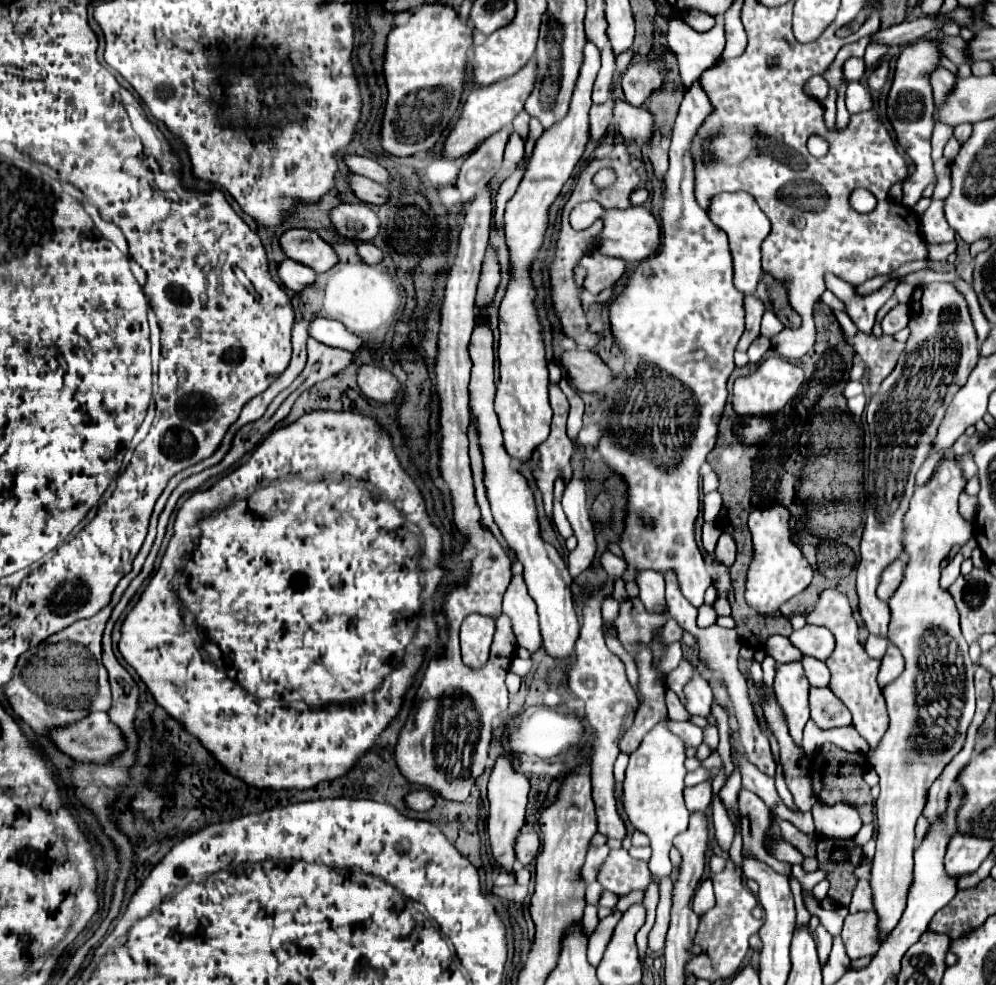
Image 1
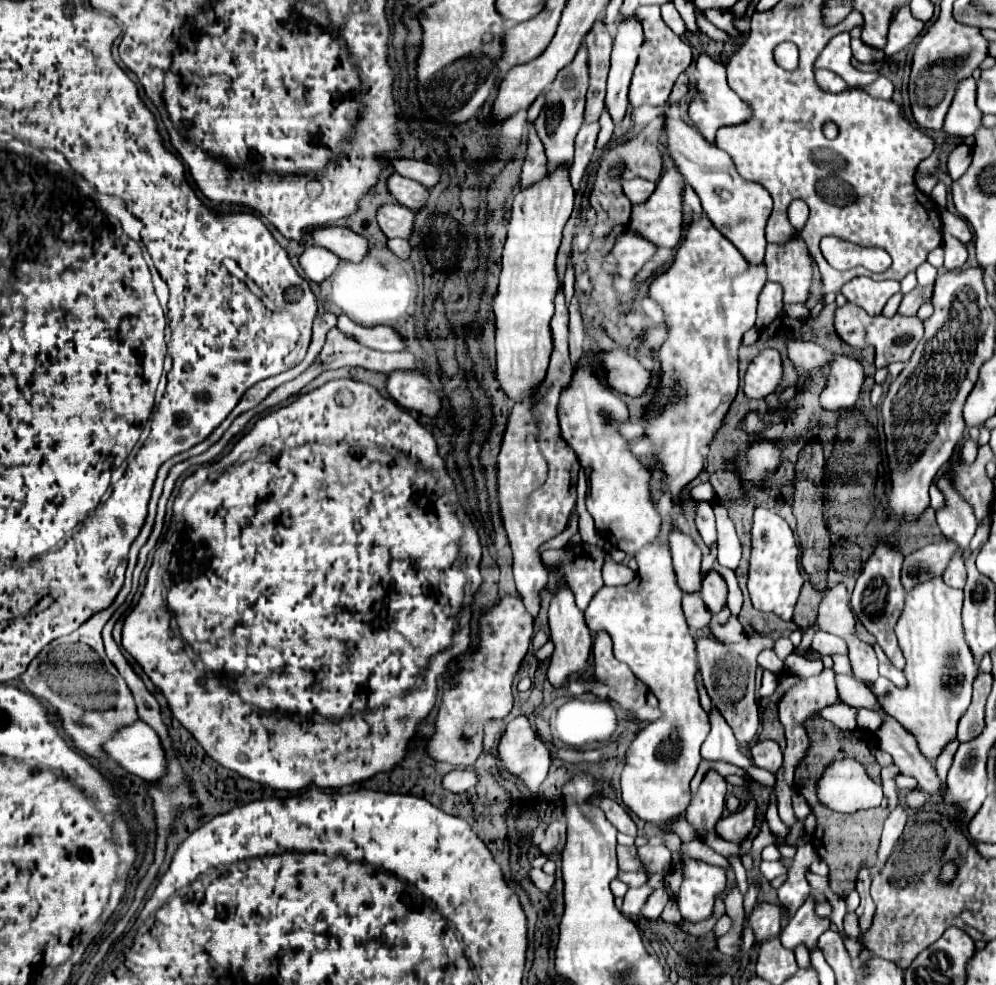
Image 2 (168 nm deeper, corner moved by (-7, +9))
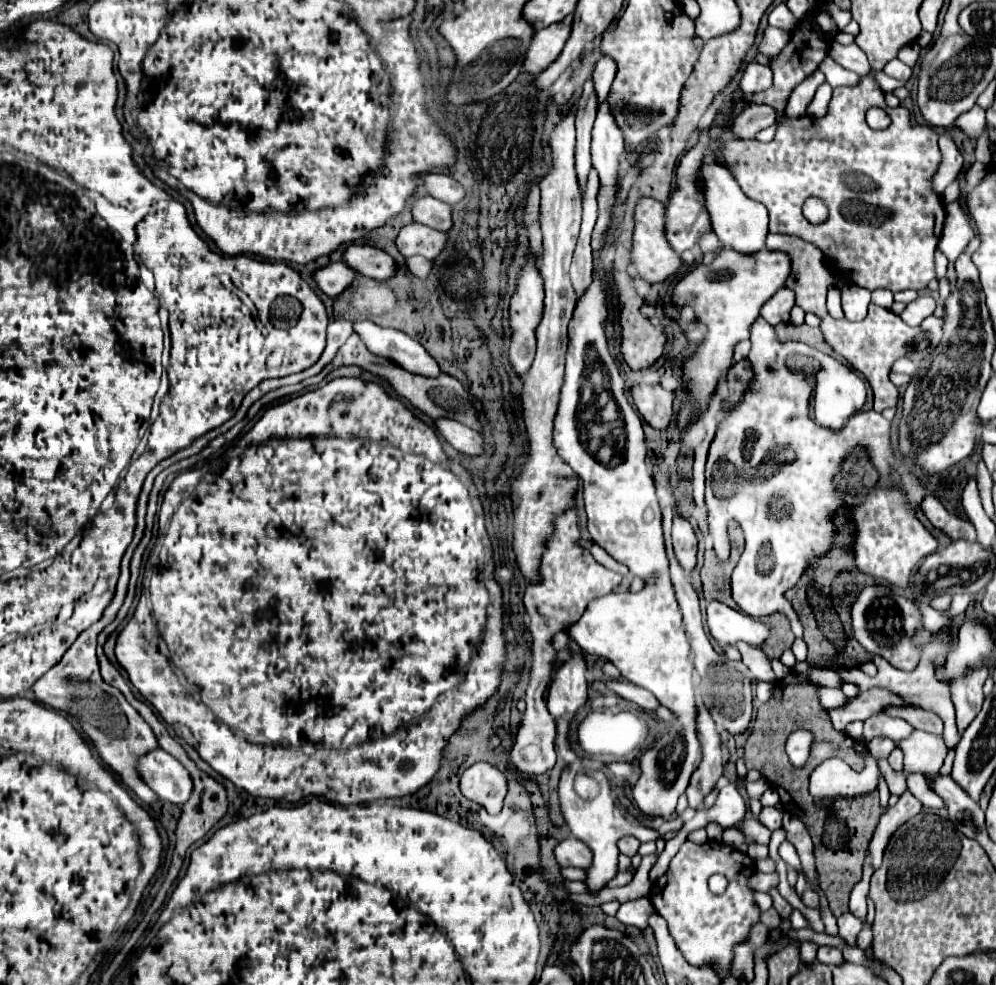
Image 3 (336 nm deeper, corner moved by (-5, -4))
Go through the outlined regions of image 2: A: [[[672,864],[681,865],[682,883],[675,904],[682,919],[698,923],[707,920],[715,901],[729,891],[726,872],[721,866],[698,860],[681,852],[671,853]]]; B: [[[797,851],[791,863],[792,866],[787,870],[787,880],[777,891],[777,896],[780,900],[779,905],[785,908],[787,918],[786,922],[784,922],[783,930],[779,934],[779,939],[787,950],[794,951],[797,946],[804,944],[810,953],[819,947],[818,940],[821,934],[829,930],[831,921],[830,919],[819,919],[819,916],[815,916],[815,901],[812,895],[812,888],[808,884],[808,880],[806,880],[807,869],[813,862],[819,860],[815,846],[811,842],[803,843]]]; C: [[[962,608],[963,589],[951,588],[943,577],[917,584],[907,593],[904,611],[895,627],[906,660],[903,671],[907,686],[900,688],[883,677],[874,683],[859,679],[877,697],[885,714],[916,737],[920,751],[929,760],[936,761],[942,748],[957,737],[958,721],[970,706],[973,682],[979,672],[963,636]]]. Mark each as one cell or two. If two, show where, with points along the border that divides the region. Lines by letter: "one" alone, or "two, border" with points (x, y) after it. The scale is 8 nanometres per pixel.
A: one
B: two, border (811, 894), (799, 907), (787, 918)
C: one

